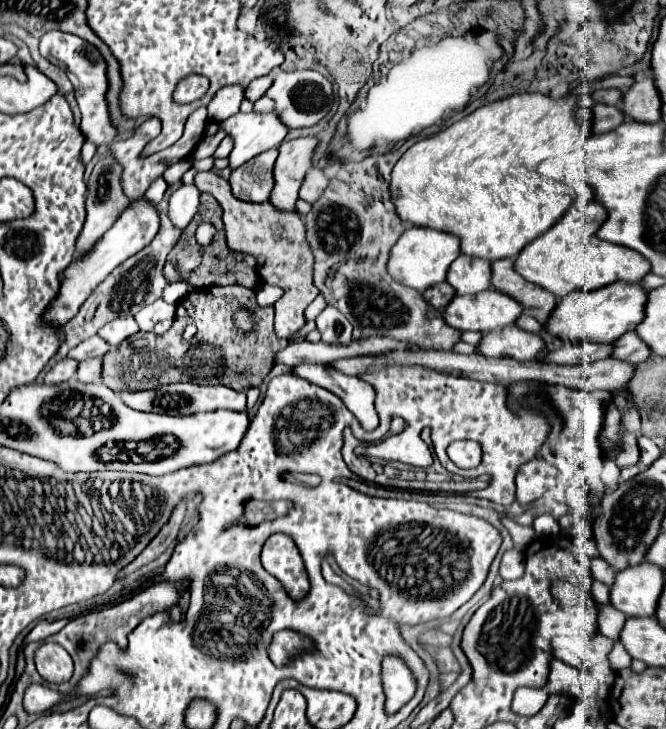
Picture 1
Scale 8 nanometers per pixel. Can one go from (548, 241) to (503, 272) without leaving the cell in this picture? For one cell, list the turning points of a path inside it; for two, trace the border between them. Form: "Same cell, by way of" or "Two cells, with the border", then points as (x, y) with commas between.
Two cells, with the border (514, 259), (513, 264), (517, 274), (520, 274), (527, 282), (551, 291), (558, 299)

